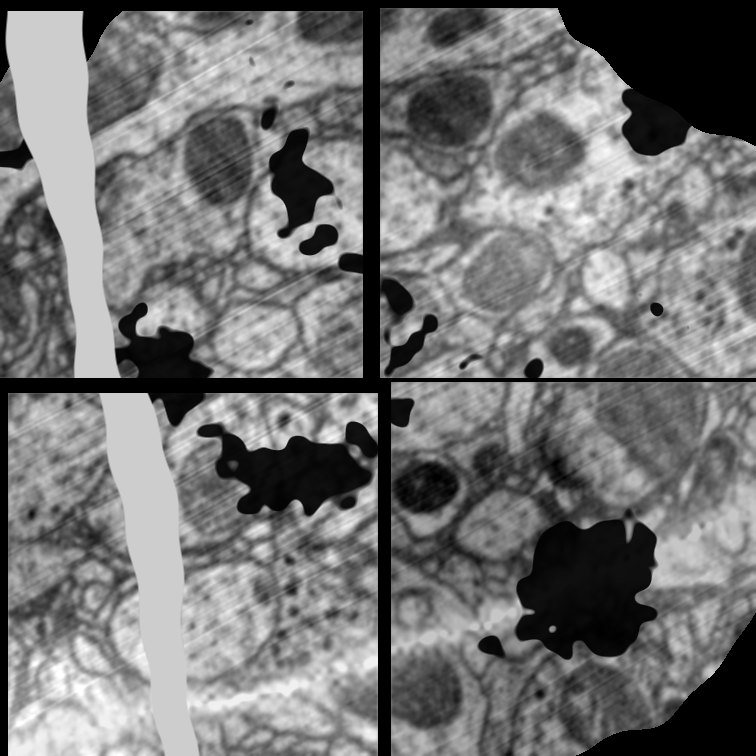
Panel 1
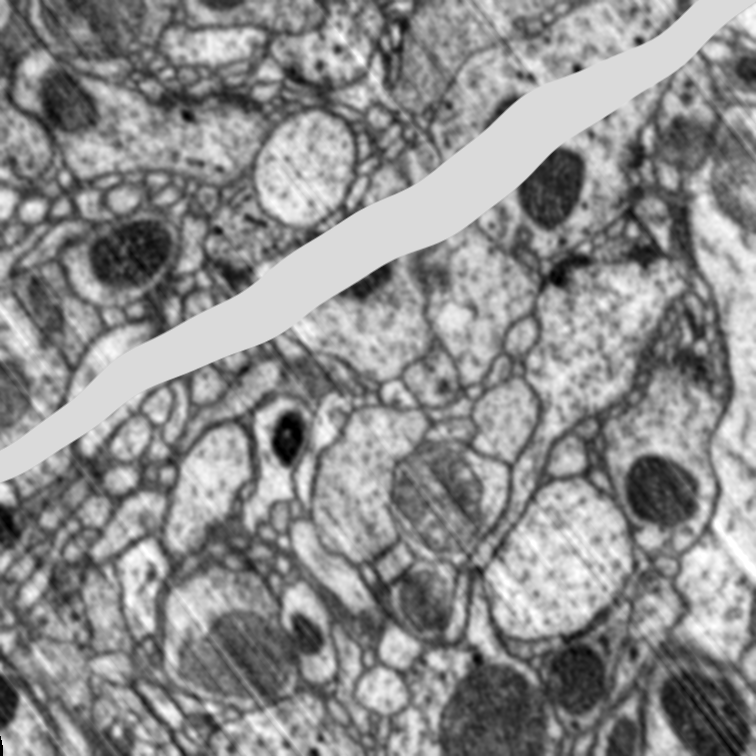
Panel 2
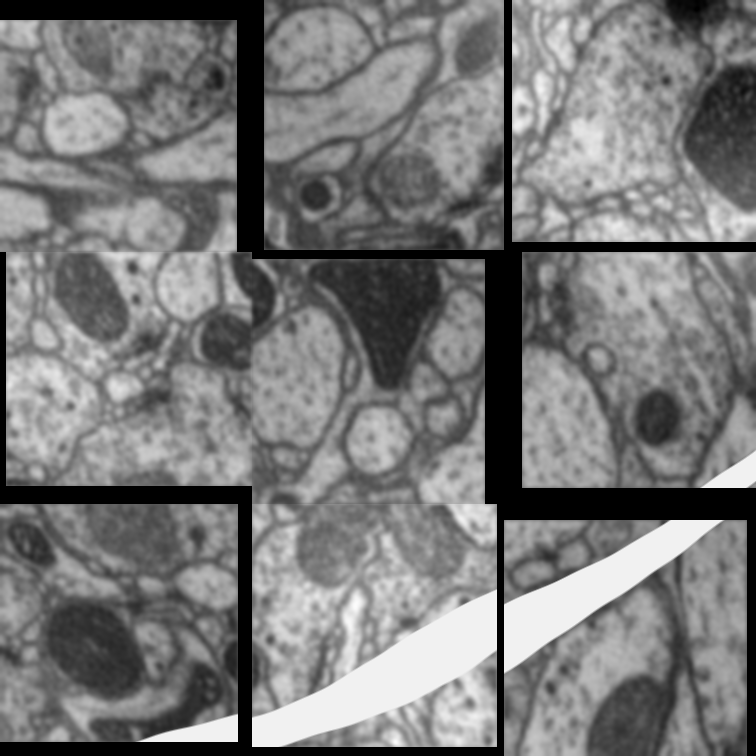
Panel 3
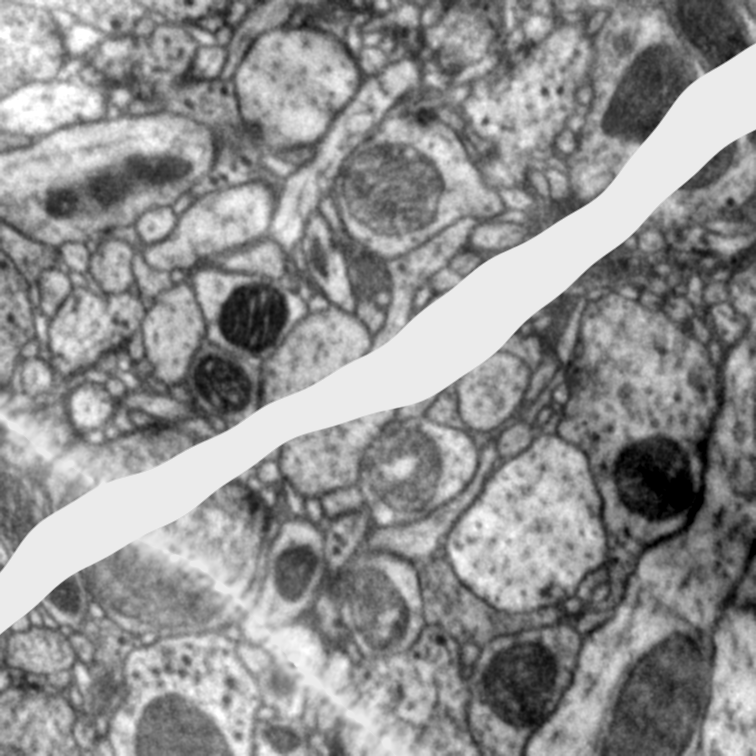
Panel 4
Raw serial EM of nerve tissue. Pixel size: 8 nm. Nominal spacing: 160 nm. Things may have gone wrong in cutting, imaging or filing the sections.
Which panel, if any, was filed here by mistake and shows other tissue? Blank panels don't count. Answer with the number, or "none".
none

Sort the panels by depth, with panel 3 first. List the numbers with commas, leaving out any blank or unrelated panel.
3, 4, 1, 2

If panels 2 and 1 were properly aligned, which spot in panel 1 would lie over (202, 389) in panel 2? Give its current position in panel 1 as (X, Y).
(472, 582)

